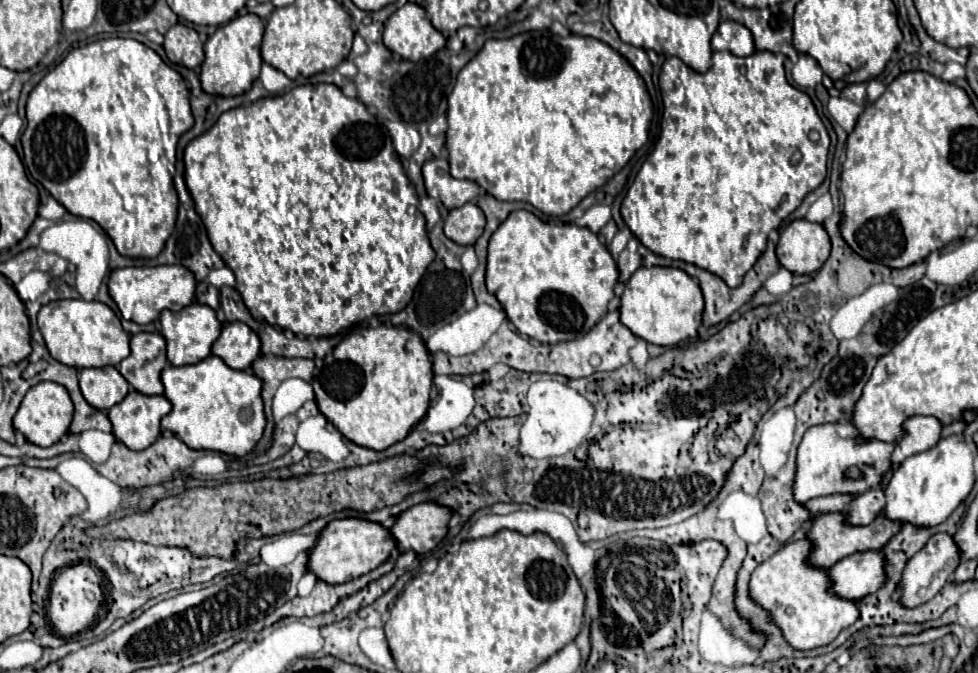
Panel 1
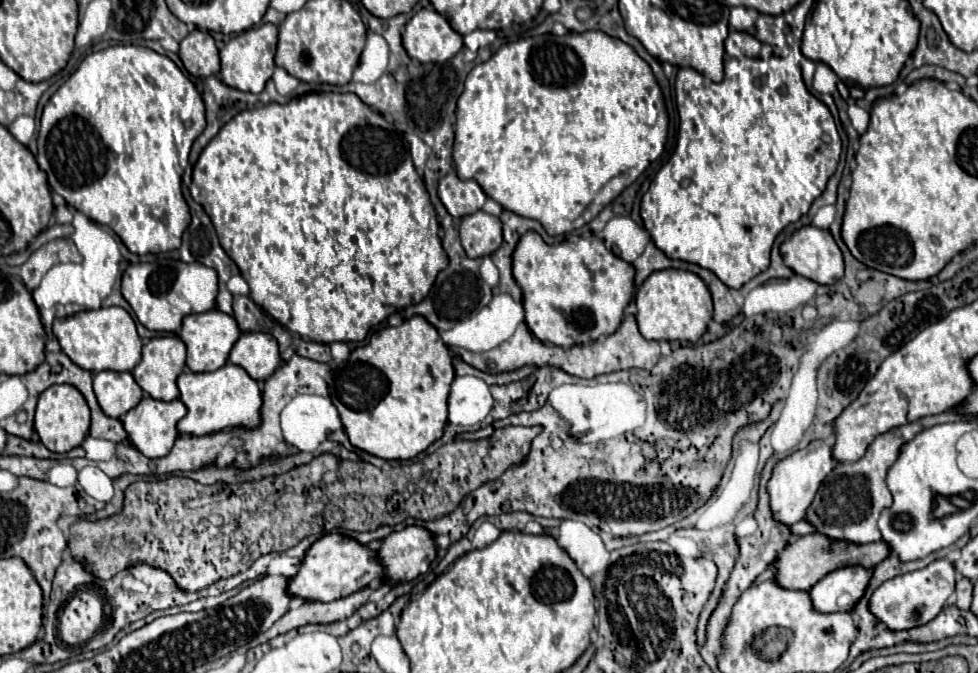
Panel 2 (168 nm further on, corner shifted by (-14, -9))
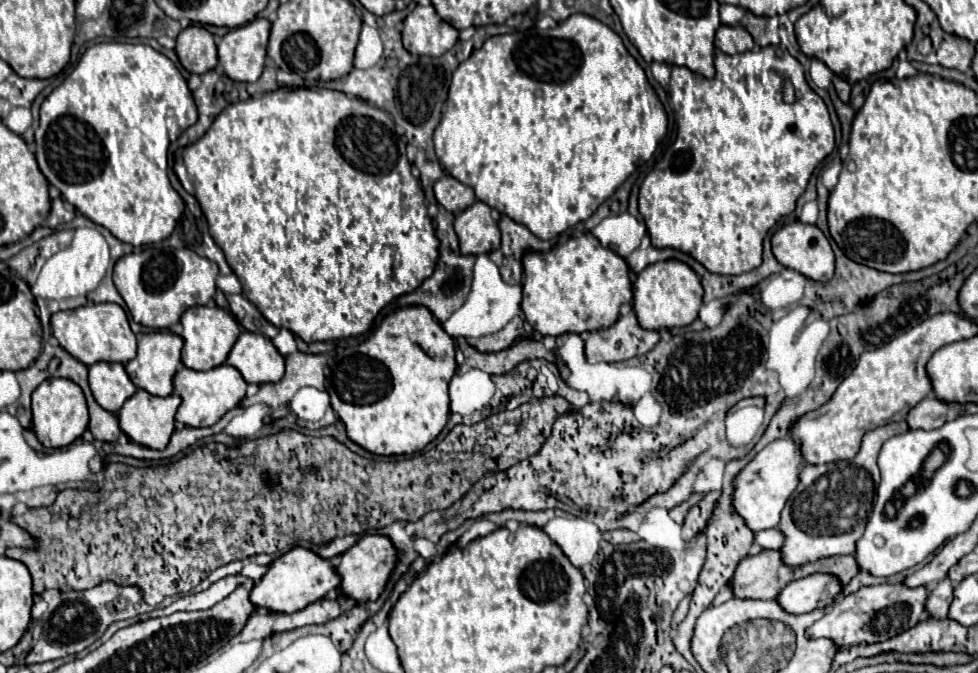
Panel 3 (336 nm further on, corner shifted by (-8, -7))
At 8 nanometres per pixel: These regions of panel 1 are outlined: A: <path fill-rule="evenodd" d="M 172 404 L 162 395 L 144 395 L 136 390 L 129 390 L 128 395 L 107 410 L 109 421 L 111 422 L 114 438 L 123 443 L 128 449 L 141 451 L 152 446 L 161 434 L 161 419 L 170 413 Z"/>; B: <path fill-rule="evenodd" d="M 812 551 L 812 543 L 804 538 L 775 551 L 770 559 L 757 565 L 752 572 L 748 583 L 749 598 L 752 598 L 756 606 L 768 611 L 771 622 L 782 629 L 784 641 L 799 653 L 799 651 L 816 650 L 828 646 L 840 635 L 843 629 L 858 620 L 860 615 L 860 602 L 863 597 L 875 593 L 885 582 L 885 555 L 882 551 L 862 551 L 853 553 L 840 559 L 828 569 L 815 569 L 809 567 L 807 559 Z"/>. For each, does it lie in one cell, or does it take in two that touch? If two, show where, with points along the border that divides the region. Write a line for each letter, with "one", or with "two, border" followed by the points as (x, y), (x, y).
A: one
B: two, border (827, 569), (826, 590), (859, 603)

